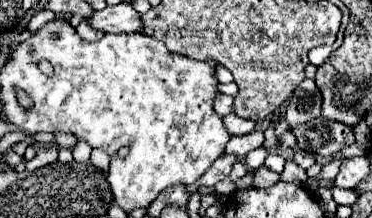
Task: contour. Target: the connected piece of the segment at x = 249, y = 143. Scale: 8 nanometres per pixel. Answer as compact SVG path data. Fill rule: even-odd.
M253 131L249 135L241 135L241 137L231 137L231 141L227 143L227 153L233 153L233 155L247 155L251 149L257 149L261 147L265 141L263 137L263 131Z

